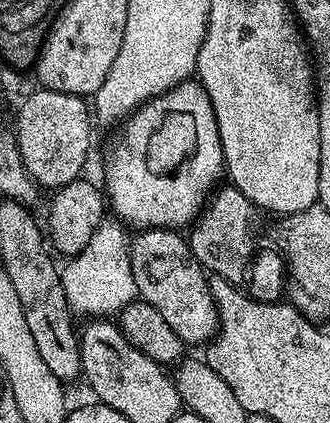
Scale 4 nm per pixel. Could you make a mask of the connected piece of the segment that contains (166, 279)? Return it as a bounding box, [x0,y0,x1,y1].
[131,230,218,347]

